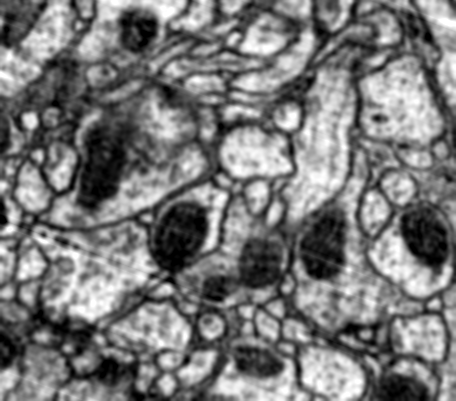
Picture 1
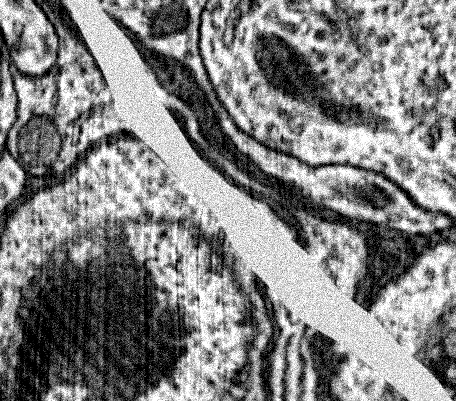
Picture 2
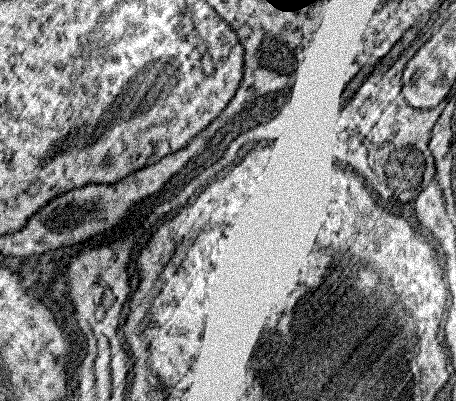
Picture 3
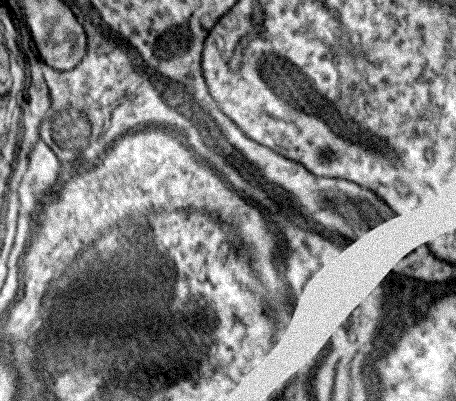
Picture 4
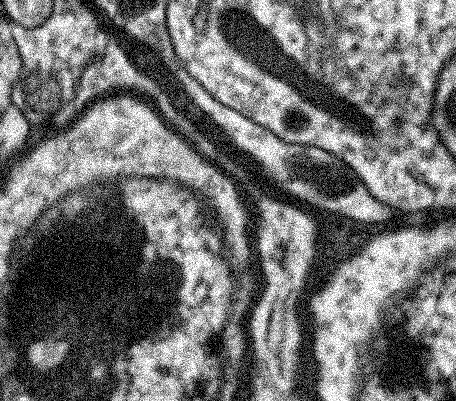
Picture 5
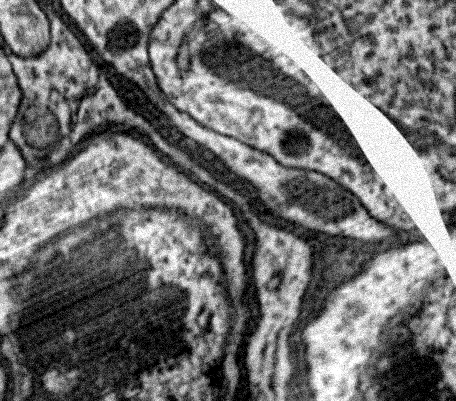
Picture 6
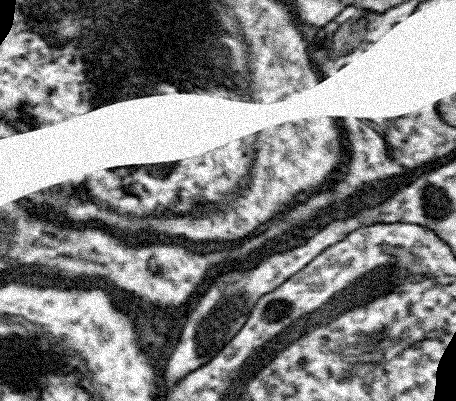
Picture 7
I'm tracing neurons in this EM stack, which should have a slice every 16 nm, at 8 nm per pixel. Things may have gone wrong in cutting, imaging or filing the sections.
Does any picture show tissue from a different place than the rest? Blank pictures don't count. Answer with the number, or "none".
1

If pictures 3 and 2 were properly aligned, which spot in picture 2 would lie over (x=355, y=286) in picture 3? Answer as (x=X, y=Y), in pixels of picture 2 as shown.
(x=93, y=258)

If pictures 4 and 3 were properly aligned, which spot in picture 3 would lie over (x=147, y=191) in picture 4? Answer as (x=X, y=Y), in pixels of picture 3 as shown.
(x=334, y=232)

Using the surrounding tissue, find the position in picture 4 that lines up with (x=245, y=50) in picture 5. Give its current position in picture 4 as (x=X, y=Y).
(x=280, y=91)

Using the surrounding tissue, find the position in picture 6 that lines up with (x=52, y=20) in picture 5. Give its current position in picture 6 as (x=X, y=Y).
(x=49, y=50)

